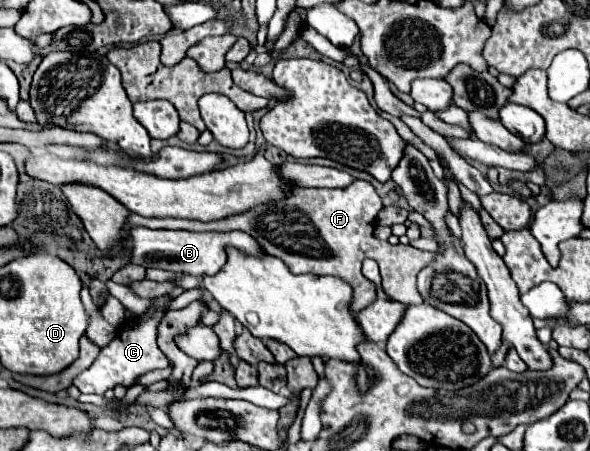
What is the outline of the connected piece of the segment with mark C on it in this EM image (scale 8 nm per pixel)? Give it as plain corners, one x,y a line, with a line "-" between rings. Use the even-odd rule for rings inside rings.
160,296
152,302
152,306
140,318
136,318
134,322
132,320
124,322
118,328
112,342
100,350
94,364
74,378
74,386
82,394
104,394
108,388
114,388
116,384
132,386
140,374
146,374
156,368
166,368
170,362
156,344
156,328
158,328
158,322
162,320
162,316
168,312
166,304
170,304
170,302
172,302
170,296

